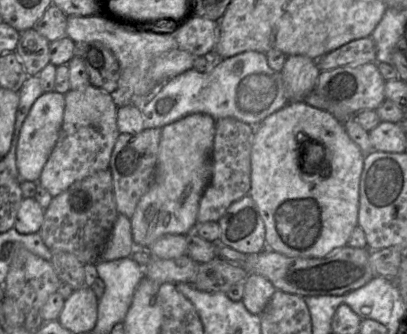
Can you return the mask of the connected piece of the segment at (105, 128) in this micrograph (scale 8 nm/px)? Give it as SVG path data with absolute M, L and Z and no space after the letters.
M92 85L69 90L58 140L44 165L38 183L52 197L80 181L109 167L110 157L120 134L117 127L117 106L112 95Z

